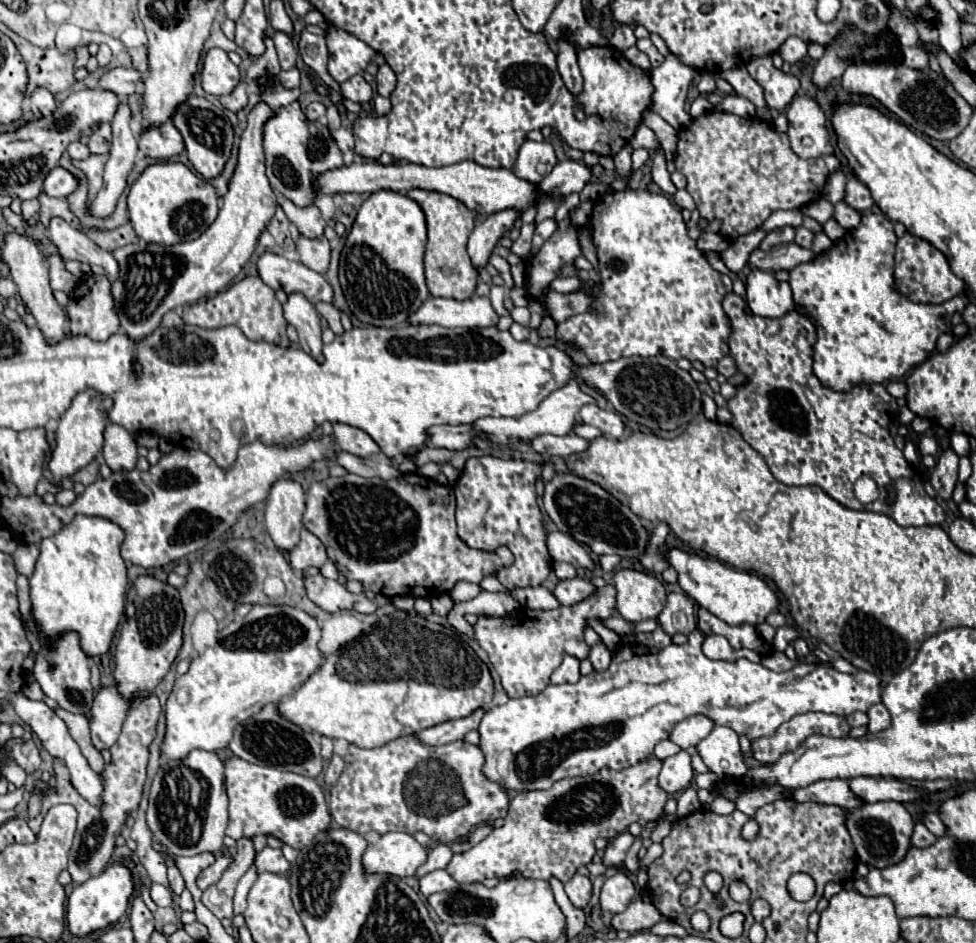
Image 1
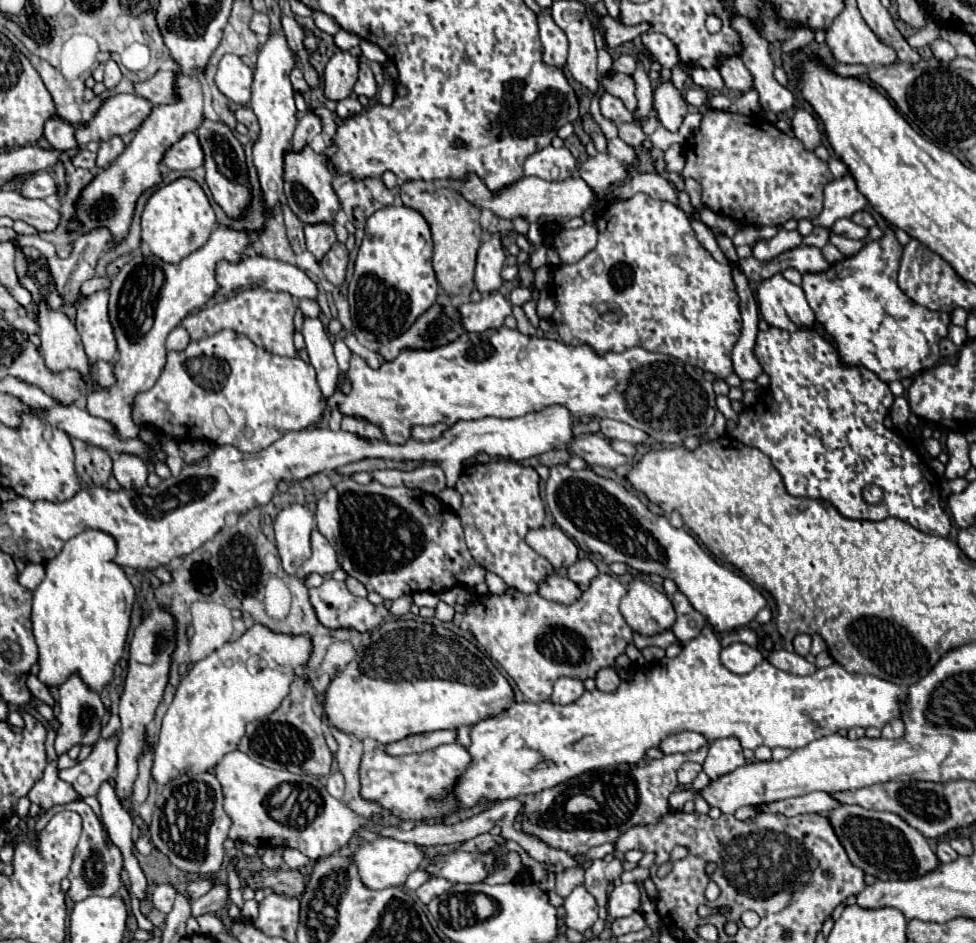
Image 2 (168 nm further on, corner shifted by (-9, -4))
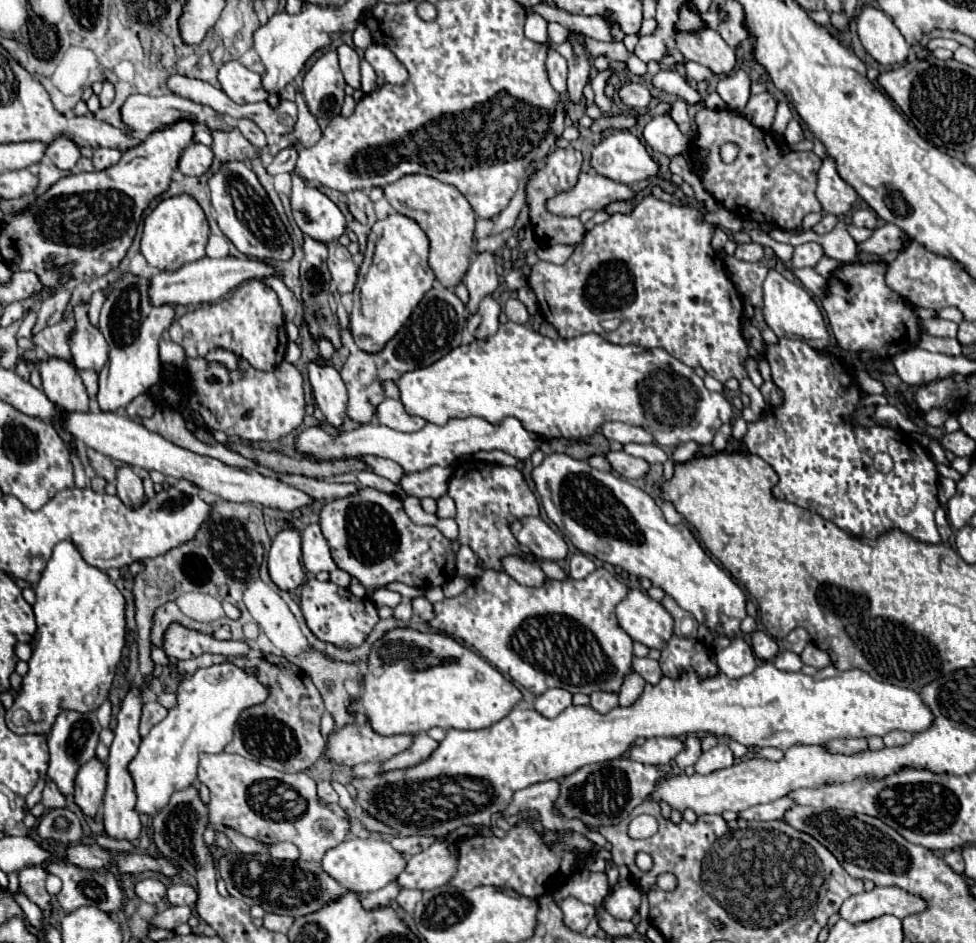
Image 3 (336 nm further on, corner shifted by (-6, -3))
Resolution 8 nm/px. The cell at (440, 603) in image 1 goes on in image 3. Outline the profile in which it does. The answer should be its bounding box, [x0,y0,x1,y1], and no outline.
[394,599,414,621]

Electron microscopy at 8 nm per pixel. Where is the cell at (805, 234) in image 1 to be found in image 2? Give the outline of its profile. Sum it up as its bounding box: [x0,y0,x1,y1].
[803,226,829,248]

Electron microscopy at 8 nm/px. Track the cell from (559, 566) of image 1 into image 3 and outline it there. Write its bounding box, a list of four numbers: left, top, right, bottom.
[568,553,596,579]

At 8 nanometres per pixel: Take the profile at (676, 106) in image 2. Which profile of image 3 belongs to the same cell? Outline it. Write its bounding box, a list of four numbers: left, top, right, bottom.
[644,115,690,157]

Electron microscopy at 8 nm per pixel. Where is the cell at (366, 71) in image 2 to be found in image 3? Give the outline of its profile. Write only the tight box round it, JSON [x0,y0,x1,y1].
[338,45,360,89]

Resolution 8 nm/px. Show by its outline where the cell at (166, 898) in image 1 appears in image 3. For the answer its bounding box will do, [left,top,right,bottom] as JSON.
[136,879,166,905]

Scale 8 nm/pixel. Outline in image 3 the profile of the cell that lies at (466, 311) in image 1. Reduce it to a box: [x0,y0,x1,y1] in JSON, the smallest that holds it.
[466,297,500,339]

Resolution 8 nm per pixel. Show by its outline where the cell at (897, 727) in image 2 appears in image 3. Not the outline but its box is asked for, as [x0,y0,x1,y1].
[884,731,912,747]

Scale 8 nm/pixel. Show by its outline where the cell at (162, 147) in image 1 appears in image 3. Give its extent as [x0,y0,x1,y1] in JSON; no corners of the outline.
[178,143,214,177]

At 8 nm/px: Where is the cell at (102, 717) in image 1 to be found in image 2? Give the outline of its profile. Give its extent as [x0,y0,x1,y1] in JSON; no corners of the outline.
[59,738,117,798]

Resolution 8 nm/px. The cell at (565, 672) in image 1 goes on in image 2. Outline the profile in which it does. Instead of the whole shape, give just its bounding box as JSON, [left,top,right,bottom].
[551,678,585,704]

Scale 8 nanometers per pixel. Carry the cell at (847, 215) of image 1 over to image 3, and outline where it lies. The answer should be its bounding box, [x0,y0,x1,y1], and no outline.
[852,209,878,229]

